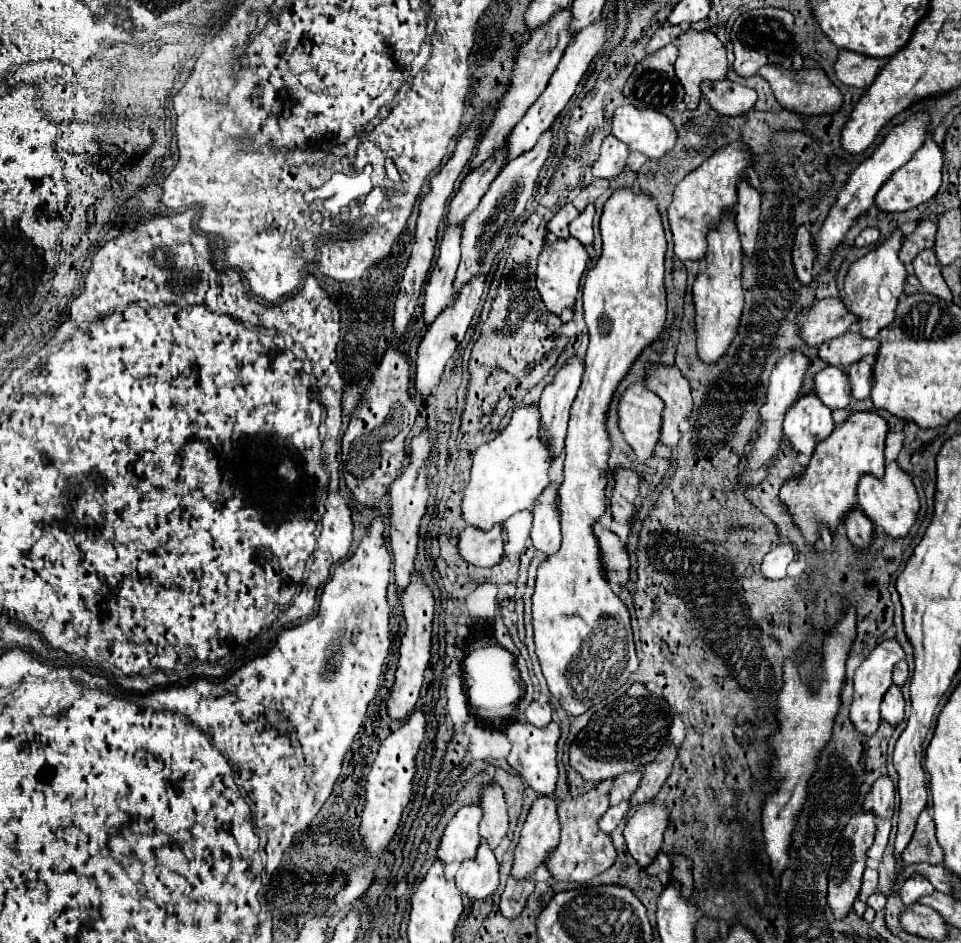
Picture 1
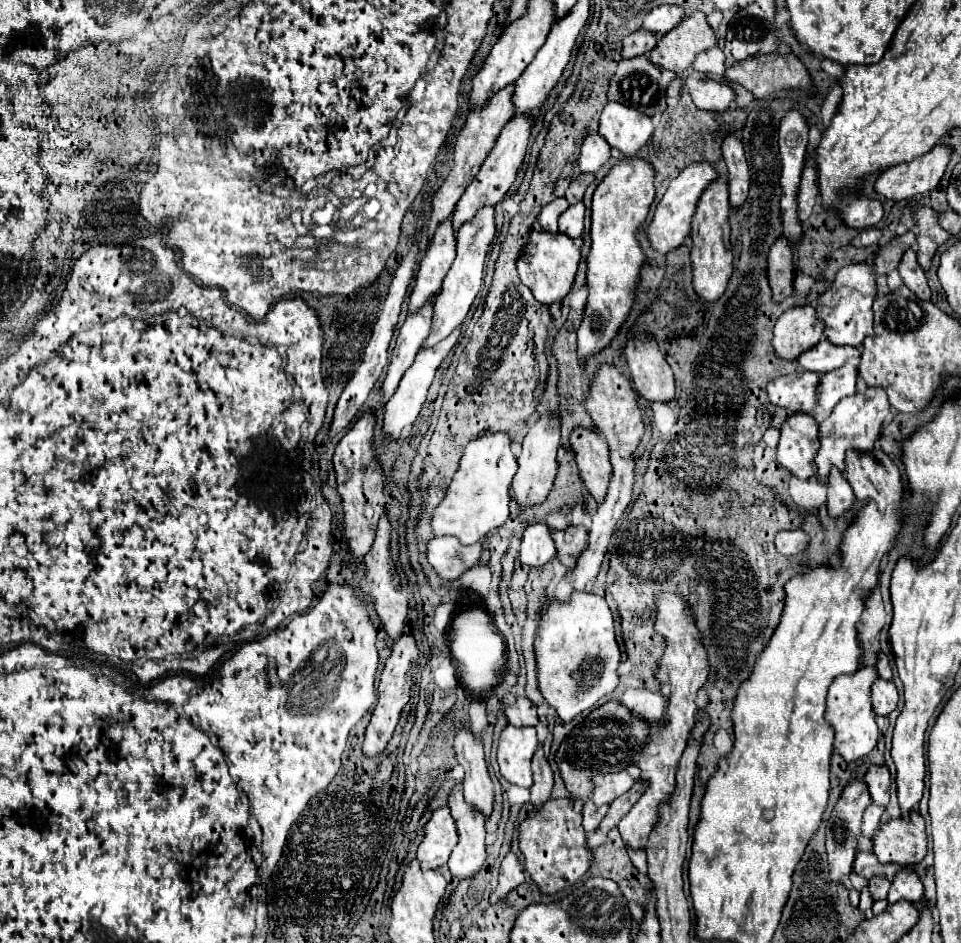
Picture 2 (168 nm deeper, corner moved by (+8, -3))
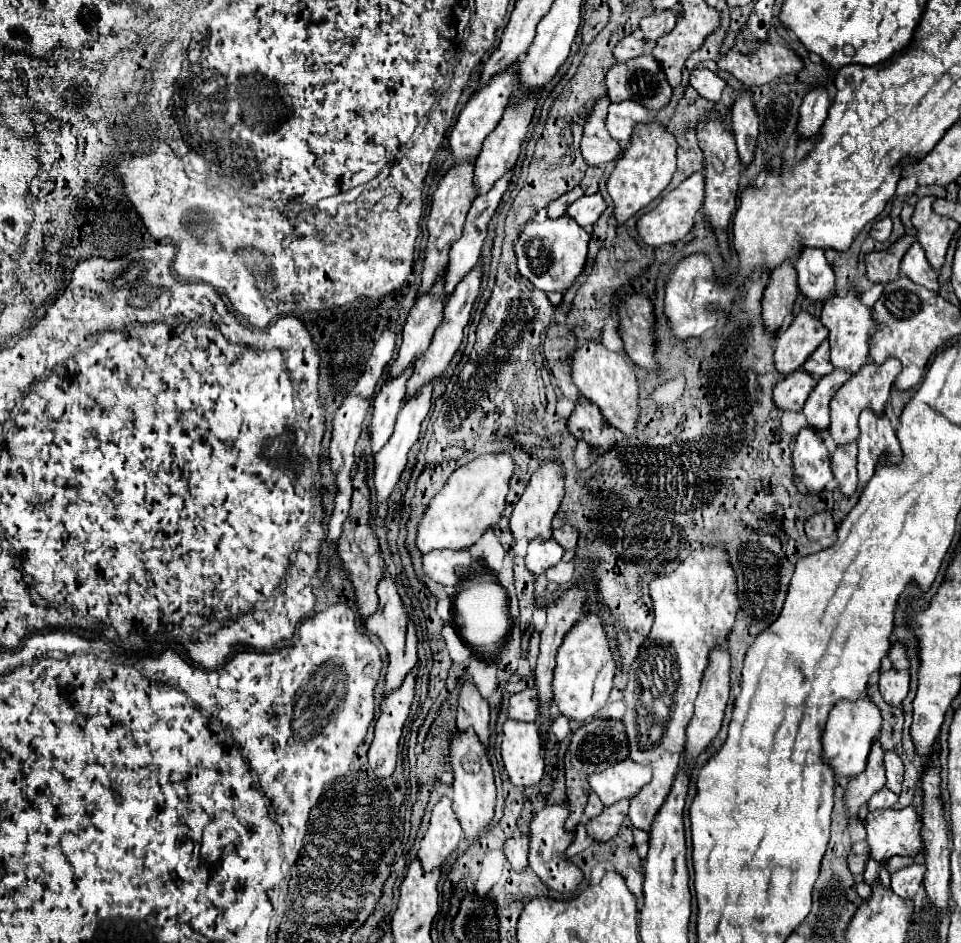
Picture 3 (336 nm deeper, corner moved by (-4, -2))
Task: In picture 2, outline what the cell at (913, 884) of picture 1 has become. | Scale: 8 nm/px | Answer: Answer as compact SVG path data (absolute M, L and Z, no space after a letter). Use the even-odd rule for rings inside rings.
M899 870L891 882L887 900L893 904L897 900L909 900L909 902L919 902L923 898L923 884L919 876L913 870Z

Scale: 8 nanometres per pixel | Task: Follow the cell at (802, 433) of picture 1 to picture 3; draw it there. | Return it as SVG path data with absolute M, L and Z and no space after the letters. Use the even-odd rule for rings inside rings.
M803 427L793 449L793 469L801 475L809 493L819 493L833 479L831 455L817 429Z

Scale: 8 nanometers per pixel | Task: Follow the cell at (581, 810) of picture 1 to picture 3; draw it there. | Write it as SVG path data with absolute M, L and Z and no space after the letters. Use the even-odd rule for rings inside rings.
M547 805L541 811L537 811L529 825L529 867L541 877L541 881L559 893L573 893L577 885L583 881L583 871L571 863L571 859L565 857L565 851L575 839L575 831L565 829L565 819L569 817L567 805Z

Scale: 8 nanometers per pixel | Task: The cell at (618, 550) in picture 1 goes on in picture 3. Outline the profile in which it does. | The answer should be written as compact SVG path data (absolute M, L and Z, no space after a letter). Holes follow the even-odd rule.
M563 525L563 527L559 527L559 529L553 529L553 539L565 549L563 561L571 561L571 557L575 555L575 547L577 547L579 531L573 529L571 525Z

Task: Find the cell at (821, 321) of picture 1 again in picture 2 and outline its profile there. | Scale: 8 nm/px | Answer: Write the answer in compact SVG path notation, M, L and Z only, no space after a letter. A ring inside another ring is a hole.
M813 306L787 310L775 324L771 346L783 360L797 360L799 354L813 348L823 338L823 322L817 322Z

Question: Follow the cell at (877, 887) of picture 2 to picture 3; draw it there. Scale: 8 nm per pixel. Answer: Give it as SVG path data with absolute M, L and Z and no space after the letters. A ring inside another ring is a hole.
M891 857L887 861L887 871L889 871L889 875L893 875L897 869L907 867L907 865L913 865L913 857Z

